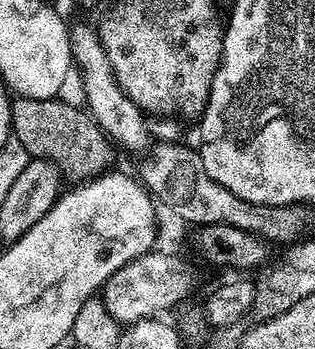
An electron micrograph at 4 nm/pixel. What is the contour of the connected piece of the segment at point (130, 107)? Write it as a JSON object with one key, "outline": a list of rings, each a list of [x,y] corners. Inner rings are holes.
{"outline":[[[73,26],[69,35],[71,56],[76,69],[81,69],[81,90],[85,93],[84,105],[88,113],[93,115],[94,122],[105,131],[114,143],[123,142],[127,146],[137,146],[141,142],[141,117],[143,111],[121,91],[117,77],[113,74],[111,60],[107,60],[107,52],[101,43],[100,33],[89,26]]]}

